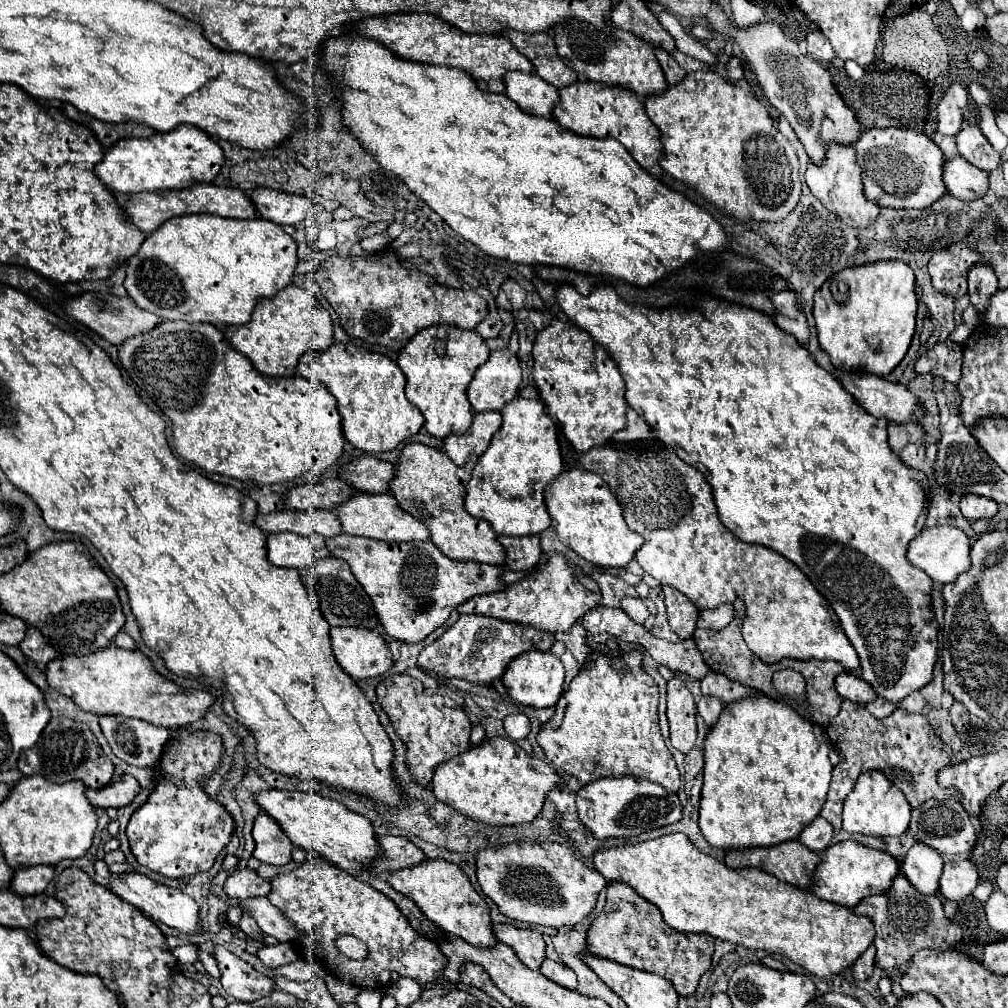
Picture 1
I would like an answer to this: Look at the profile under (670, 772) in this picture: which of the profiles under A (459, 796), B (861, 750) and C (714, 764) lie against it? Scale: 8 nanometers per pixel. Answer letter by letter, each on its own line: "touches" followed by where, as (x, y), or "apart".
A: touches (550, 763)
B: apart
C: apart

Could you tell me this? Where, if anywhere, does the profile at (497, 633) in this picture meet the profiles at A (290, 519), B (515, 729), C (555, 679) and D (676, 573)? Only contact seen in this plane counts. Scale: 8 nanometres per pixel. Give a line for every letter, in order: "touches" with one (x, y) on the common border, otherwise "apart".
A: apart
B: apart
C: touches (518, 656)
D: apart

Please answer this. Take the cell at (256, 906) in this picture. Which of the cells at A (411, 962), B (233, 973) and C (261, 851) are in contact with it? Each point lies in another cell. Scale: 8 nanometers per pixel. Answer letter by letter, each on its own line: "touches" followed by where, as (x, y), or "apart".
A: touches (284, 916)
B: apart
C: apart

